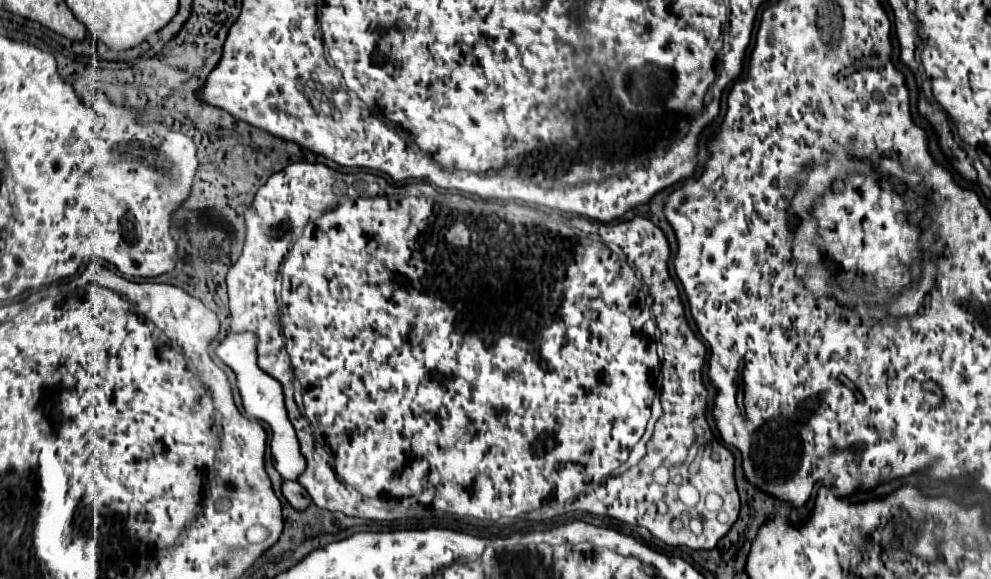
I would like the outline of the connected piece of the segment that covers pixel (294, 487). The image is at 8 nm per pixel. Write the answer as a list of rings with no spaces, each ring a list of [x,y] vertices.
[[[285,482],[283,484],[283,496],[289,500],[289,504],[295,510],[305,510],[311,506],[311,498],[307,496],[305,488],[299,482]]]

